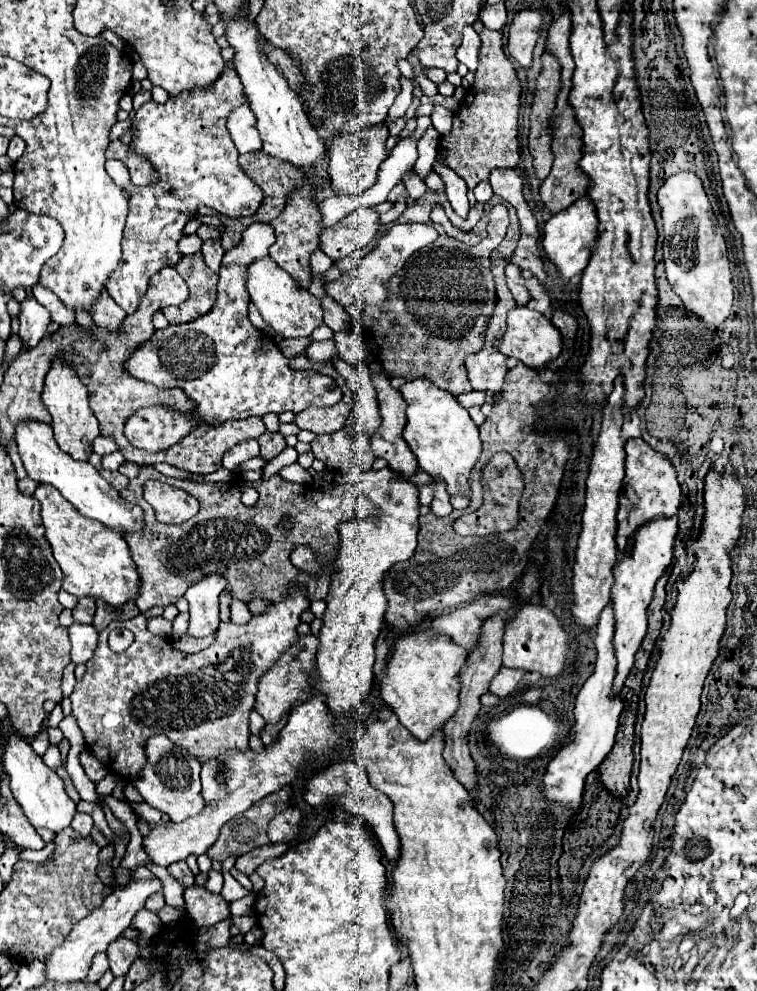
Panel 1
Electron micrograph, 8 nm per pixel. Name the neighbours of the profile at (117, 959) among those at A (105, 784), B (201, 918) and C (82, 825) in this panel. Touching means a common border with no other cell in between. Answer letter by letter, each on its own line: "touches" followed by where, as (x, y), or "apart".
A: apart
B: apart
C: apart

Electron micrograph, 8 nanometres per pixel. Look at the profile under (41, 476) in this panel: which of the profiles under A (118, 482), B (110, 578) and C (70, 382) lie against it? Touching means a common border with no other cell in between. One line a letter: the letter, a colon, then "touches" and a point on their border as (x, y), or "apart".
A: touches (106, 481)
B: touches (79, 511)
C: touches (62, 449)

